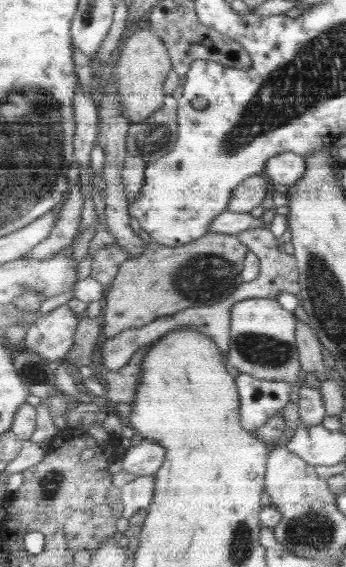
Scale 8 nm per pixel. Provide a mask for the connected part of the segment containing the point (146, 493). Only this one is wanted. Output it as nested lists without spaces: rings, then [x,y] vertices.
[[[153,474],[139,476],[120,487],[122,516],[131,518],[139,510],[147,510],[154,495],[155,477]]]

